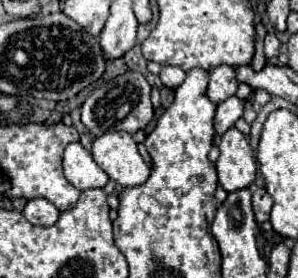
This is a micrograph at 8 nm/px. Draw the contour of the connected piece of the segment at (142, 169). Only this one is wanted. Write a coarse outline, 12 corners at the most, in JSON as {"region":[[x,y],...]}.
{"region":[[125,131],[97,137],[95,163],[123,187],[151,169]]}

